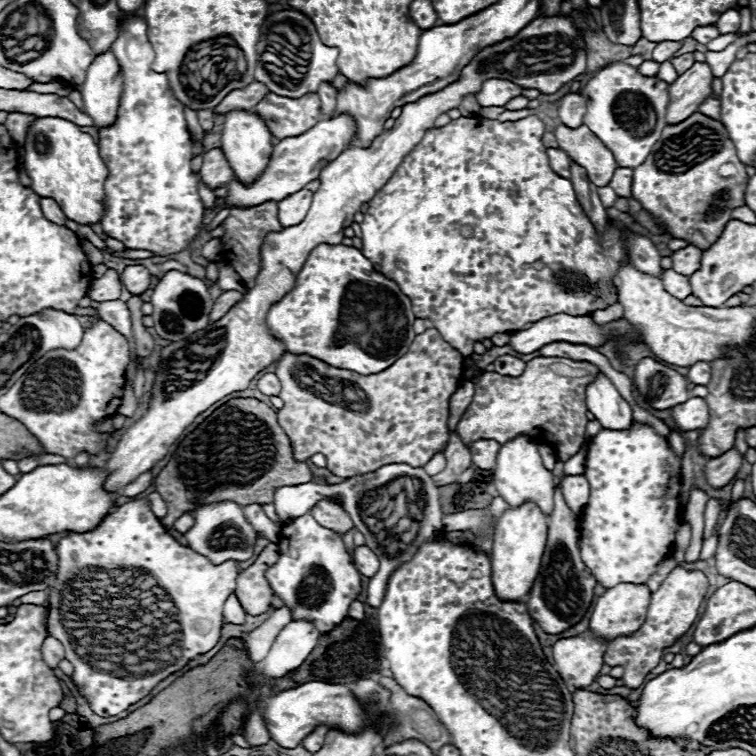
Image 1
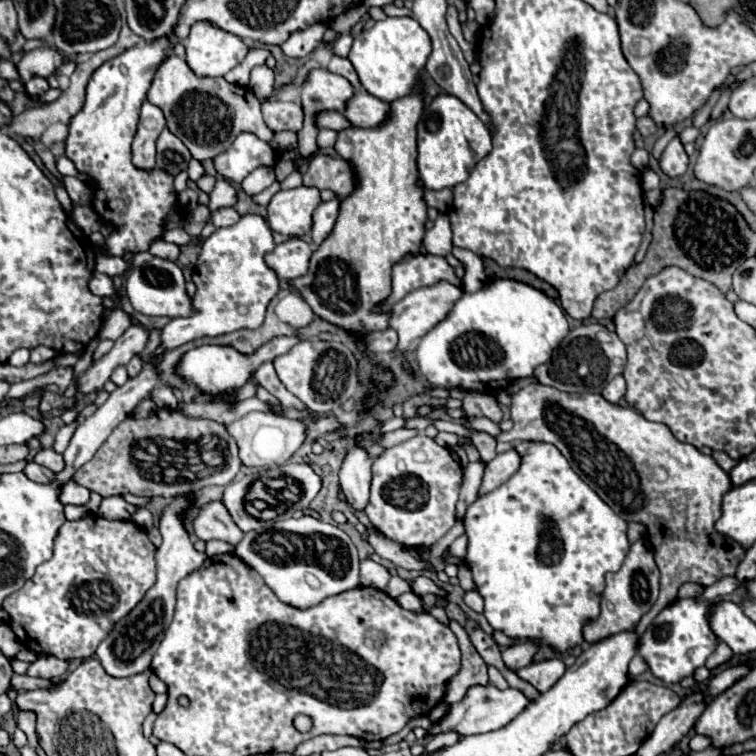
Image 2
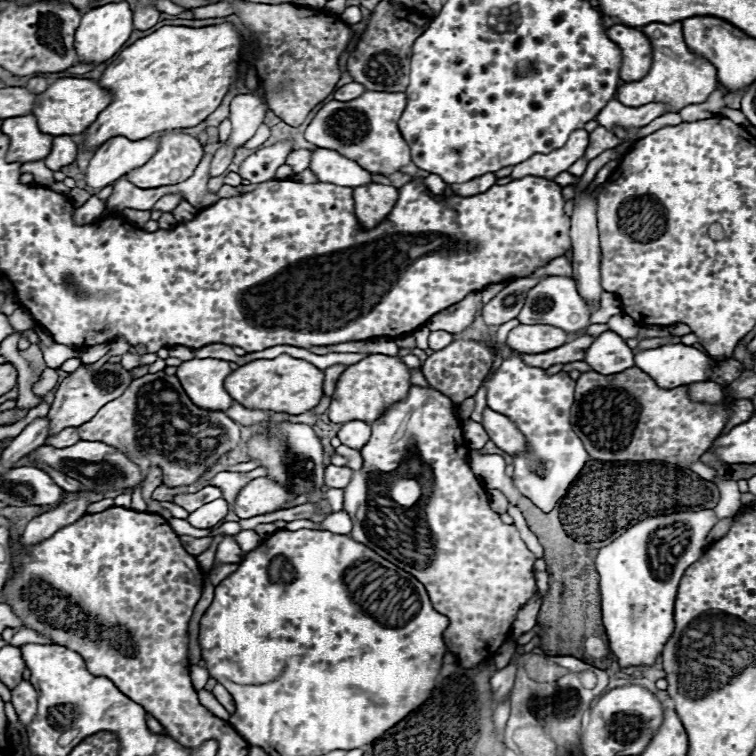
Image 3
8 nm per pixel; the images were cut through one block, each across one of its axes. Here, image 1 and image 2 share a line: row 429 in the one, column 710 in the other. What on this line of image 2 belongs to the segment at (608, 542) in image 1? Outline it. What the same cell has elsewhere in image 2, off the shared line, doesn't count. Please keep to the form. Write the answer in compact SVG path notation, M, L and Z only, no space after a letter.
M694 598L674 600L668 604L644 632L640 652L648 662L652 674L666 684L674 684L684 676L692 676L696 668L704 666L706 658L716 648L718 638L708 626L710 602L696 602Z

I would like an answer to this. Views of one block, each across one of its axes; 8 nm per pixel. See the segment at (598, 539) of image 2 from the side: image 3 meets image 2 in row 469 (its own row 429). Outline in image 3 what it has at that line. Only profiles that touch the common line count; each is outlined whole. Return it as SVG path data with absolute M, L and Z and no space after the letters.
M518 356L506 358L486 382L488 408L506 414L528 440L526 454L512 458L514 486L544 512L550 512L564 498L570 484L588 462L588 452L570 426L574 386L576 382L570 380L568 374L546 376L542 368L526 366Z

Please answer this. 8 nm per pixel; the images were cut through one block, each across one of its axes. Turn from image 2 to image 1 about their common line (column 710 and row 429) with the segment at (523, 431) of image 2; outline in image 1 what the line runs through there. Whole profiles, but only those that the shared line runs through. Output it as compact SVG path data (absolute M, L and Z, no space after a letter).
M540 356L528 362L522 376L500 376L496 372L482 372L474 382L474 400L466 408L456 432L466 446L484 438L500 444L516 434L532 434L538 442L554 444L560 462L570 460L584 444L586 418L586 388L600 374L600 368L590 362L576 362L558 356Z

